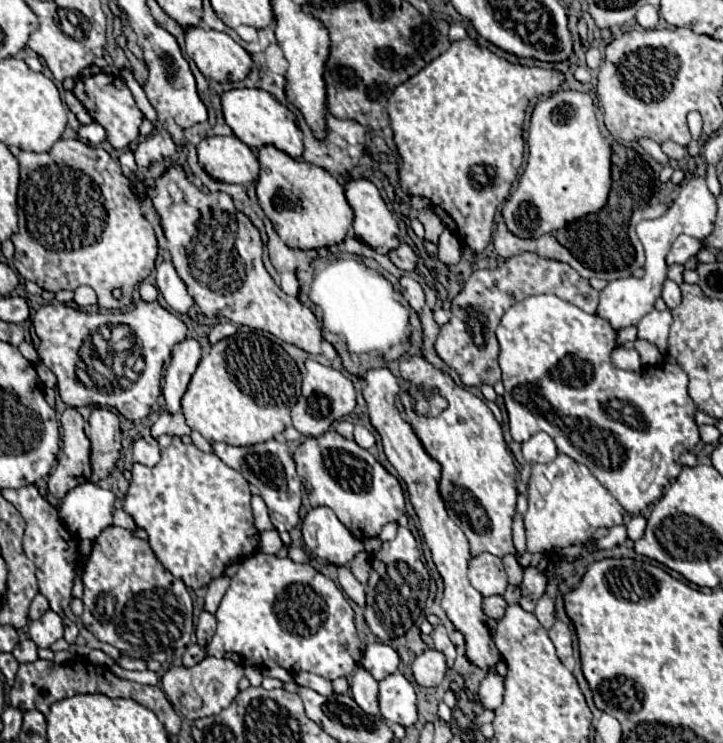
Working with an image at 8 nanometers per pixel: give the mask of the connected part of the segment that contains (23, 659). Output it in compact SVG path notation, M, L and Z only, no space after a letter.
M24 639L16 645L12 655L18 659L18 663L32 663L38 659L38 647L32 639Z

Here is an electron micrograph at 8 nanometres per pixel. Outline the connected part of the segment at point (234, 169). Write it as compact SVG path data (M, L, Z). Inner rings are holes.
M206 137L196 145L200 167L224 183L248 183L258 177L258 159L254 151L238 137Z

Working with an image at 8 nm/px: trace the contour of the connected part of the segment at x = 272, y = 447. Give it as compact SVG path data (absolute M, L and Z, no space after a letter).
M276 439L250 445L250 447L232 447L226 443L214 443L214 453L232 469L242 473L242 477L260 489L262 499L270 509L270 519L279 532L292 531L300 523L300 505L302 505L302 483L296 475L292 455L288 447Z

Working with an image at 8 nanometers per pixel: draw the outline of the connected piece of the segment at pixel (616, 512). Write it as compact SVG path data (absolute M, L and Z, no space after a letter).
M564 453L552 463L534 463L528 483L528 511L524 513L526 543L532 555L538 555L550 547L566 547L582 543L594 535L598 527L614 527L624 519L622 505L612 497L608 489L580 463Z

